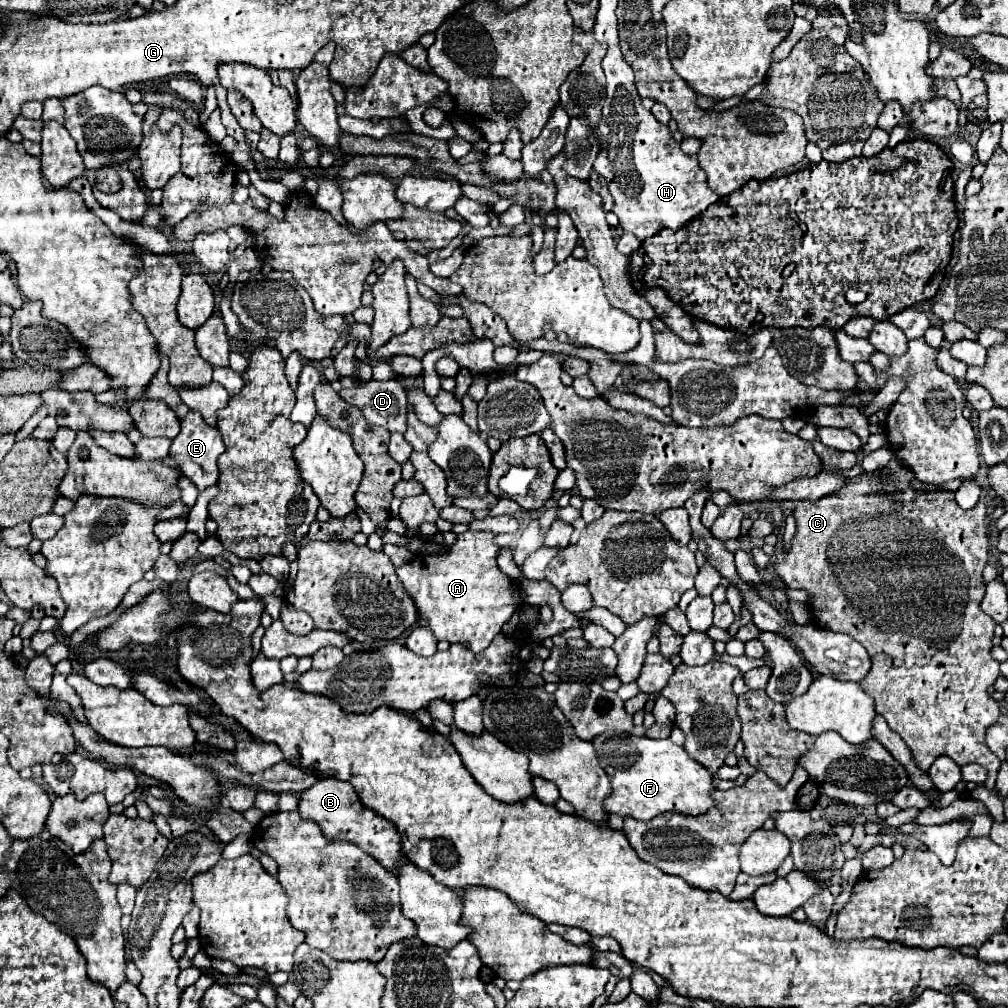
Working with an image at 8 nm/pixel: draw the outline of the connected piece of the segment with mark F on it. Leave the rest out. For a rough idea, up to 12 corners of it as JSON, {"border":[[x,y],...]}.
{"border":[[602,733],[608,813],[714,805],[712,775],[670,739]]}

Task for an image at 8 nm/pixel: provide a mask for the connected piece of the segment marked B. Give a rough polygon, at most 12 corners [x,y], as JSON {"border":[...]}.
{"border":[[318,779],[300,793],[300,817],[350,841],[388,871],[400,835],[362,807],[348,781]]}

